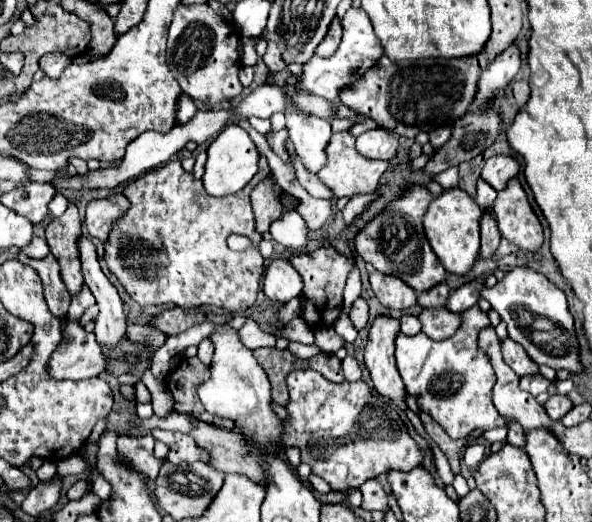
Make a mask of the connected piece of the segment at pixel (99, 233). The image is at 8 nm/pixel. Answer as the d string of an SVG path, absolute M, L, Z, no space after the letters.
M115 193L105 199L89 201L87 215L85 215L85 227L87 227L89 235L99 241L105 241L105 237L109 235L111 223L117 217L121 217L125 213L125 209L129 209L129 201L123 193Z

